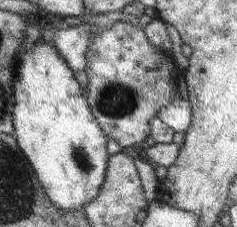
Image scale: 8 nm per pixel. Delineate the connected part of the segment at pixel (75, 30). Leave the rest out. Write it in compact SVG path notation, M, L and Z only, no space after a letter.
M81 24L79 26L59 29L51 39L52 48L60 54L73 71L85 70L86 46L91 43L93 32L91 26Z

